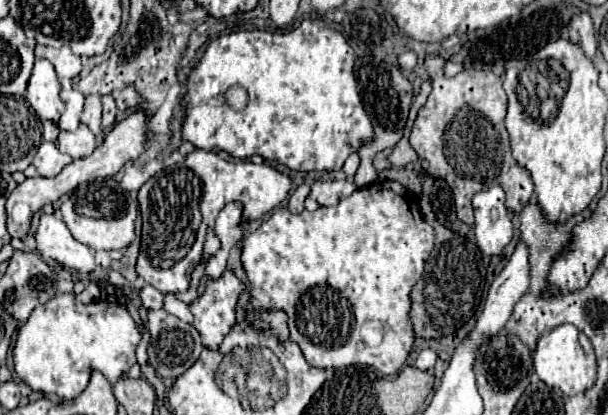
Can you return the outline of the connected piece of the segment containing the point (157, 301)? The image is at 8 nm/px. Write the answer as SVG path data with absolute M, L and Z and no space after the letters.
M145 285L139 291L139 297L141 297L141 303L145 309L161 309L163 307L163 293L151 285Z

